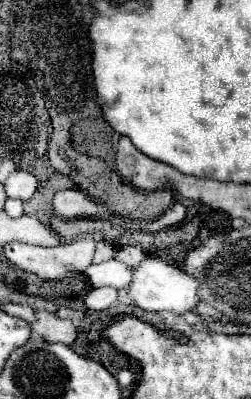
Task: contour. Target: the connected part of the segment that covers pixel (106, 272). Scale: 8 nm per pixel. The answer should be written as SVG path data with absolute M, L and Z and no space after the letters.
M110 259L106 263L100 263L100 265L90 265L86 269L86 279L90 283L90 289L98 289L98 287L114 287L114 289L124 289L130 279L132 279L132 273L130 273L130 267L116 261L116 259Z

